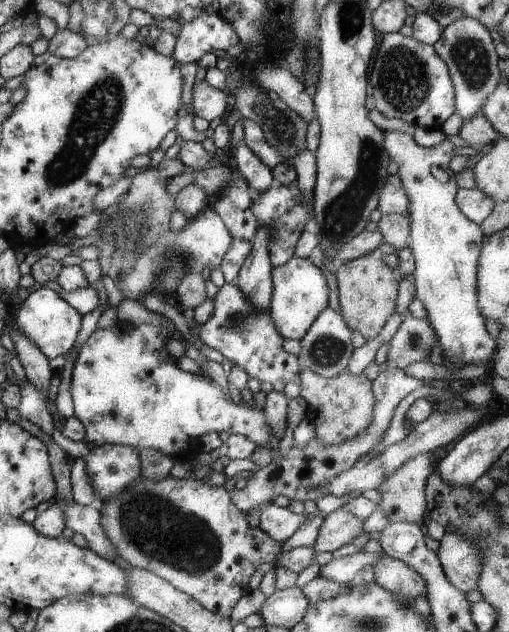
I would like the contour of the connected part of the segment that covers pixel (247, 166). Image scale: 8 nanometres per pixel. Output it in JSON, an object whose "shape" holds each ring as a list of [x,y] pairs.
{"shape":[[[241,139],[234,147],[232,156],[236,162],[237,172],[250,187],[254,187],[259,193],[266,193],[276,184],[272,170],[260,161],[260,157],[244,143],[244,139]]]}

